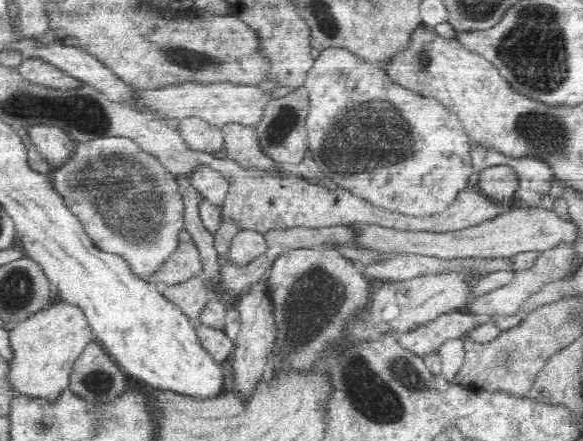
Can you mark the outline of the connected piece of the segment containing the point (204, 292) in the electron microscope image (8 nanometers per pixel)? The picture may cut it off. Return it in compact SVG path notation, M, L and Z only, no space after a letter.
M202 275L192 277L183 283L163 286L161 289L164 296L180 307L182 312L194 322L197 322L197 318L207 302L214 299Z

